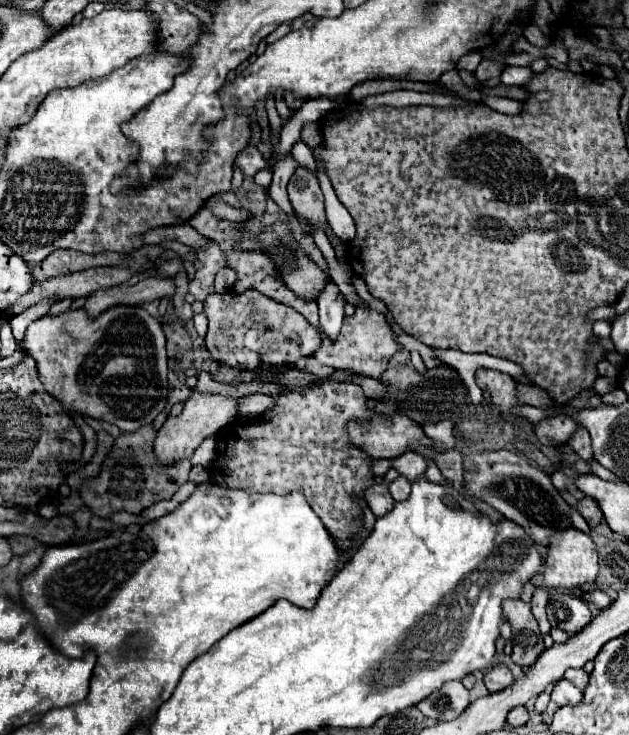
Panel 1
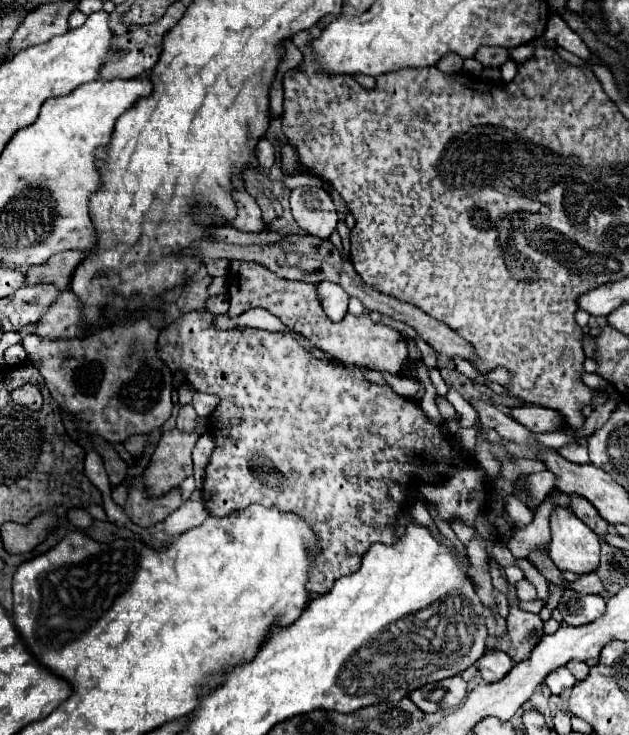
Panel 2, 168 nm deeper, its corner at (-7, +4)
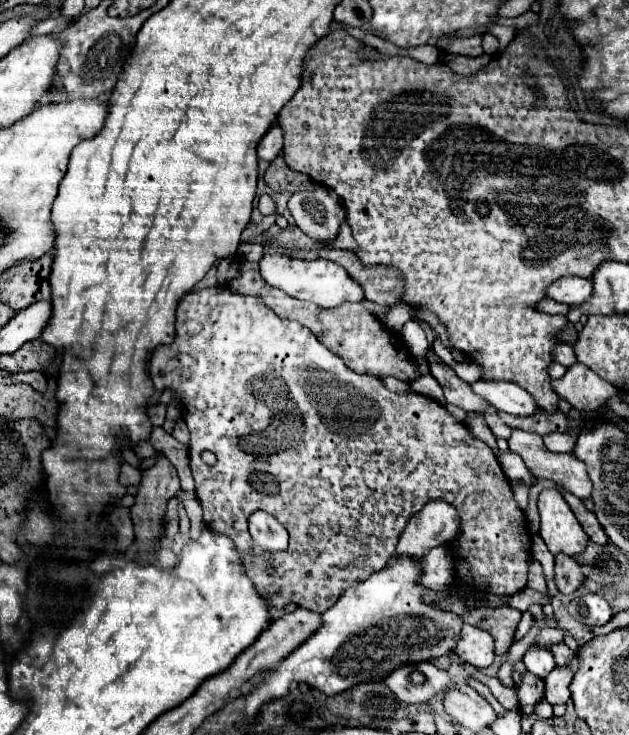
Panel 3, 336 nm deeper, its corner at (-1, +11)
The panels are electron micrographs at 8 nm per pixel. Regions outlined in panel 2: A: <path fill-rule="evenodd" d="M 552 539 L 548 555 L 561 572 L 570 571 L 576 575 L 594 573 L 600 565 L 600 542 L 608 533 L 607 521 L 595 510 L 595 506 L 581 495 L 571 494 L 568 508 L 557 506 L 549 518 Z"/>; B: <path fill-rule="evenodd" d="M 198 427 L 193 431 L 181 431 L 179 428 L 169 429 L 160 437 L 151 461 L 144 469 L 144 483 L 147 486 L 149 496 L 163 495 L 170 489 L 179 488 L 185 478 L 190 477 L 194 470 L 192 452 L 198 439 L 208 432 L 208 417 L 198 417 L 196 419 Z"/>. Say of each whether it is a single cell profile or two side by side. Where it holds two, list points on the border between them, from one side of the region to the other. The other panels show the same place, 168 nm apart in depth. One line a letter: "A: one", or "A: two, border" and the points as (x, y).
A: two, border (569, 507), (585, 524), (600, 541)
B: one

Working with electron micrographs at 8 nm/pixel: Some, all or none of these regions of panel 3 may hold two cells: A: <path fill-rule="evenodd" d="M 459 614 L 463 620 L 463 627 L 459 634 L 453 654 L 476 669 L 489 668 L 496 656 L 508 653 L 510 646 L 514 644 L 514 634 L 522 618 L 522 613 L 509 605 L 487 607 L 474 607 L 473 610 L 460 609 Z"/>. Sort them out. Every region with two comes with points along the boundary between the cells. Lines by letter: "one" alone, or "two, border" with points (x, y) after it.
A: two, border (464, 623), (471, 623), (484, 629), (493, 640), (493, 650), (496, 655)

